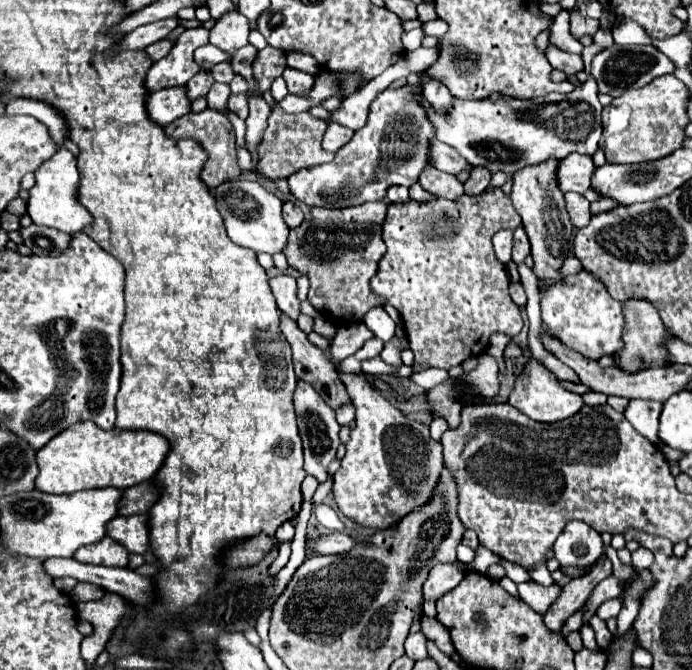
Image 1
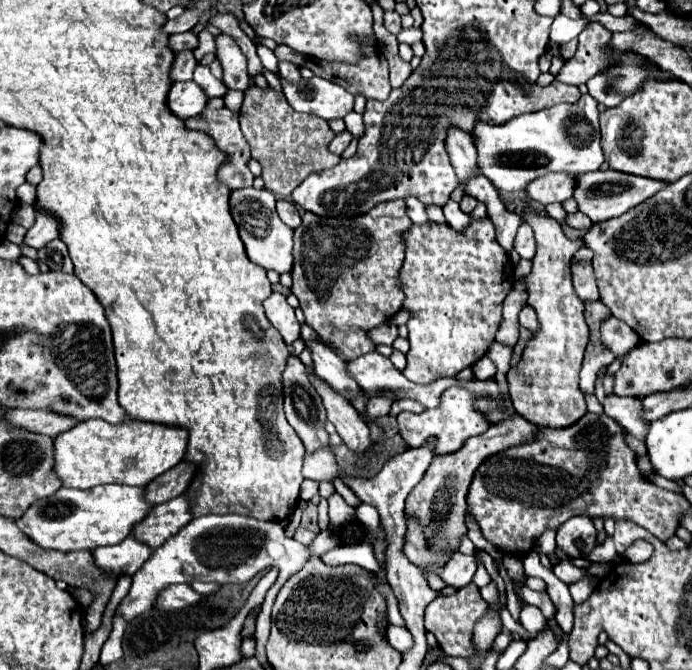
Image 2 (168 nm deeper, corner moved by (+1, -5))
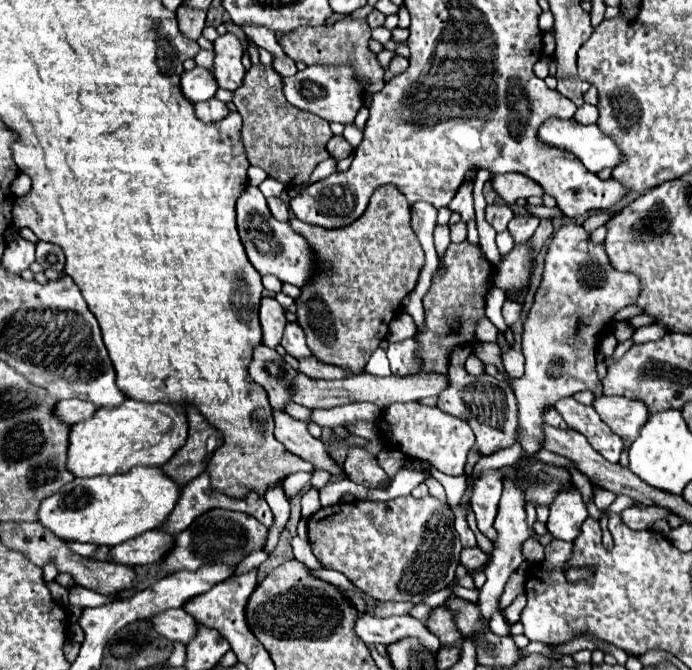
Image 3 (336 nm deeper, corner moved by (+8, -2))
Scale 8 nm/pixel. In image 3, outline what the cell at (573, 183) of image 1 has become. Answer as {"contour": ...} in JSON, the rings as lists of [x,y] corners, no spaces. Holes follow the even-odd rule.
{"contour":[[[508,172],[508,174],[496,174],[492,178],[494,190],[504,198],[506,204],[514,204],[518,198],[530,198],[530,196],[544,196],[542,188],[534,184],[528,176],[522,176],[518,172]]]}

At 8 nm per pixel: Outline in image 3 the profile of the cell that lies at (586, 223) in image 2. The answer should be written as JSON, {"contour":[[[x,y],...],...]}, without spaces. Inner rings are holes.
{"contour":[[[528,206],[528,210],[538,216],[538,218],[562,218],[562,212],[558,212],[558,206],[556,208],[546,208],[546,206]]]}

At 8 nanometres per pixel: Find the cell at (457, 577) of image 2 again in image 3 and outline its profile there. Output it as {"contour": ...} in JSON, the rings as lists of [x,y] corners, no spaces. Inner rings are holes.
{"contour":[[[476,546],[476,548],[464,548],[462,554],[460,554],[460,564],[468,570],[472,568],[478,568],[478,566],[484,566],[490,558]]]}

